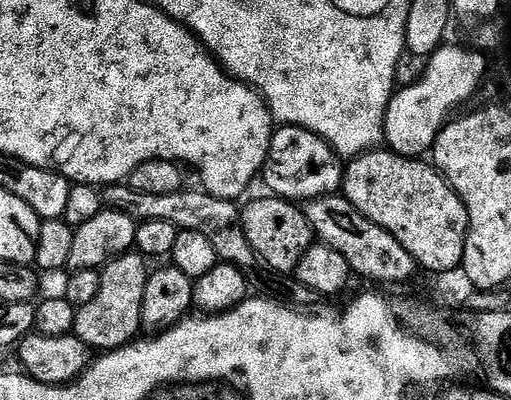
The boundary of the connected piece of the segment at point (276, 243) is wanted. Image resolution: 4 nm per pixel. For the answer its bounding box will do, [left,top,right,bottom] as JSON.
[241,194,315,274]

